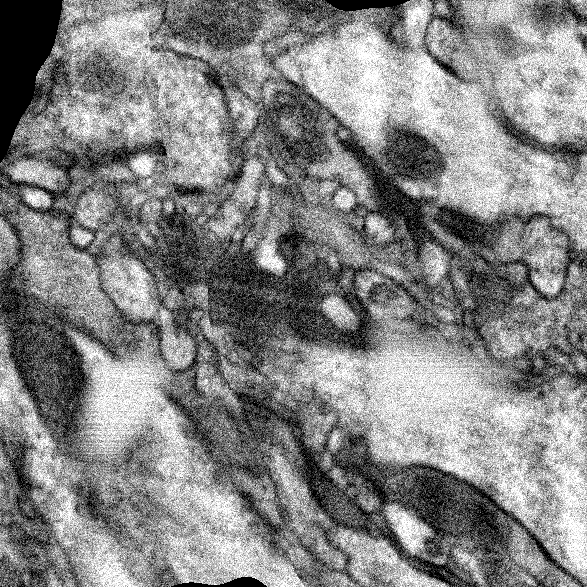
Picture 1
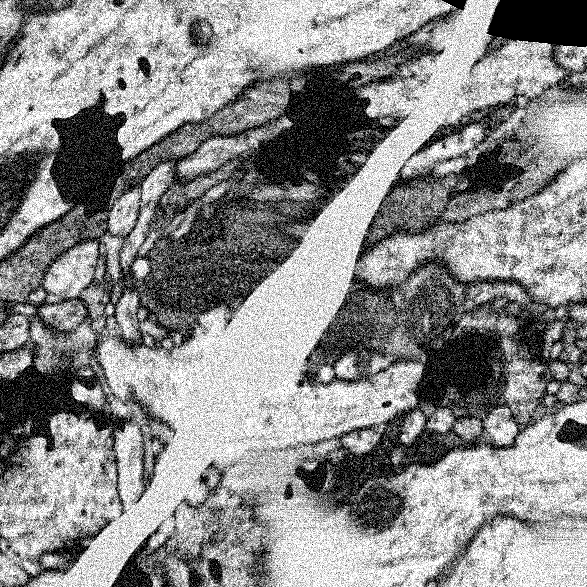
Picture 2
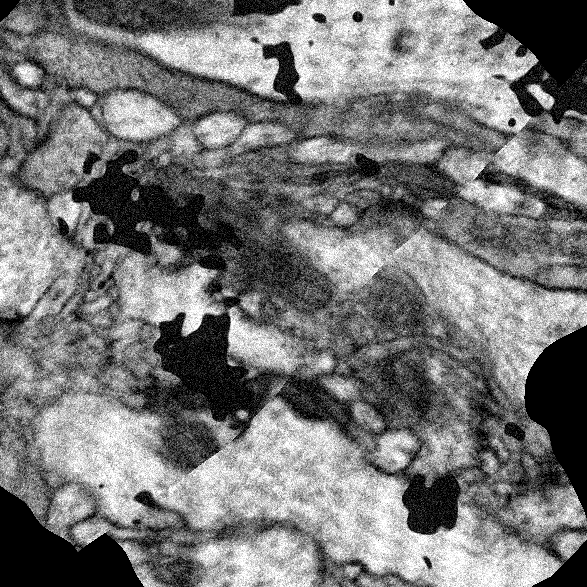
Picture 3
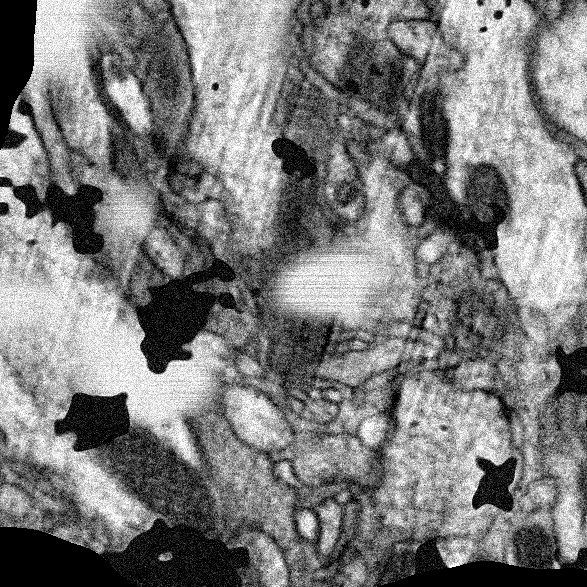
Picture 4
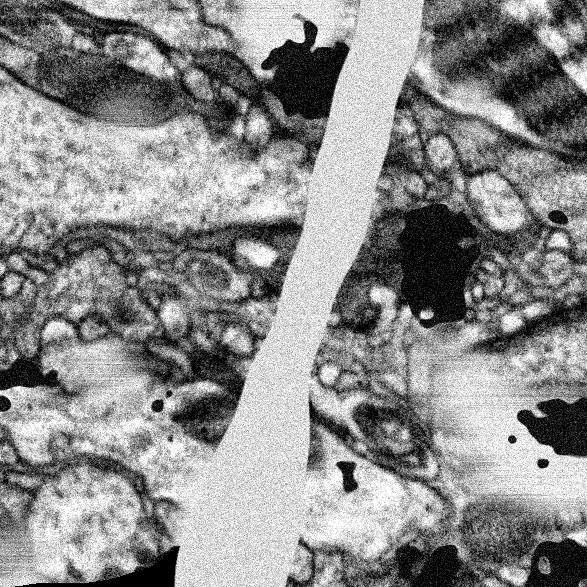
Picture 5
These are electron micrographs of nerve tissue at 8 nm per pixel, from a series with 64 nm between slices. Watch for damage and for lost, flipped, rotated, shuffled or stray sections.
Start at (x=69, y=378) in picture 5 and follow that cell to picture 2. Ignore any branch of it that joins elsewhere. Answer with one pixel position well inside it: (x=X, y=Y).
(x=500, y=428)

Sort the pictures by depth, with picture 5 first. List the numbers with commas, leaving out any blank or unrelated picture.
5, 1, 4, 3, 2

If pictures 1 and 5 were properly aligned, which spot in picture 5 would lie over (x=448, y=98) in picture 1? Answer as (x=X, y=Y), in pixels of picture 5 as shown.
(x=179, y=480)

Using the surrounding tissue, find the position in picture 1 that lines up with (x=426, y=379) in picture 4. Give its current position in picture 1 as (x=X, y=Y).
(x=222, y=166)

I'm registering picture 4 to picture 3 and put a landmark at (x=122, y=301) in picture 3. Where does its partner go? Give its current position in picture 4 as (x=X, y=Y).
(x=416, y=321)

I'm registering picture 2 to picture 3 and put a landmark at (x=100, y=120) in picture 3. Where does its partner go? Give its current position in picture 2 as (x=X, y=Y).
(x=58, y=300)

